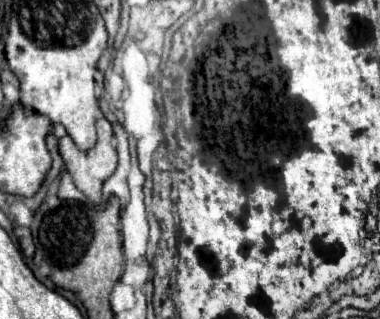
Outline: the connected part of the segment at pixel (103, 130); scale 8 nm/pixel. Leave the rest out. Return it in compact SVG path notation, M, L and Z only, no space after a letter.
M100 118L96 120L96 130L98 130L98 142L94 148L90 148L88 152L76 148L76 144L72 142L70 136L64 136L60 138L60 156L68 168L68 172L72 174L74 178L74 184L80 192L86 194L86 198L94 204L100 204L102 200L102 184L106 178L112 176L112 172L116 170L116 164L118 164L118 154L116 154L116 140L114 140L114 132L112 132L112 124L106 120L106 118Z

